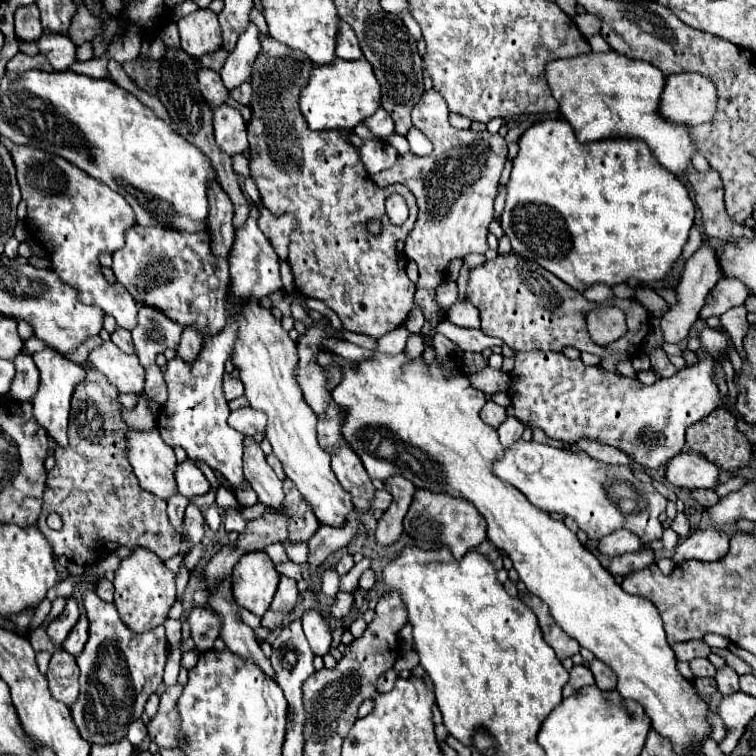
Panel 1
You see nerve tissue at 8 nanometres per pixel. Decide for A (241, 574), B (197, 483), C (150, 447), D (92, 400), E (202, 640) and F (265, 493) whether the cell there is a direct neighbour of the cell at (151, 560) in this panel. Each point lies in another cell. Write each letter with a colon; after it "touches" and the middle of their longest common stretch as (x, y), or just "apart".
A: apart
B: apart
C: apart
D: touches (151, 551)
E: apart
F: apart

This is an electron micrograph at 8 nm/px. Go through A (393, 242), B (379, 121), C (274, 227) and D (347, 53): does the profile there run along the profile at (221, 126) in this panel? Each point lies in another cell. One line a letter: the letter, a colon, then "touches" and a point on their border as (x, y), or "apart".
A: touches (247, 137)
B: apart
C: apart
D: apart

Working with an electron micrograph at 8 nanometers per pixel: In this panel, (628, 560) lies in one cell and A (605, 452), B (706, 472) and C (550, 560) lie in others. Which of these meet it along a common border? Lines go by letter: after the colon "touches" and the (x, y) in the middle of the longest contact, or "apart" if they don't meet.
A: apart
B: apart
C: touches (608, 571)

